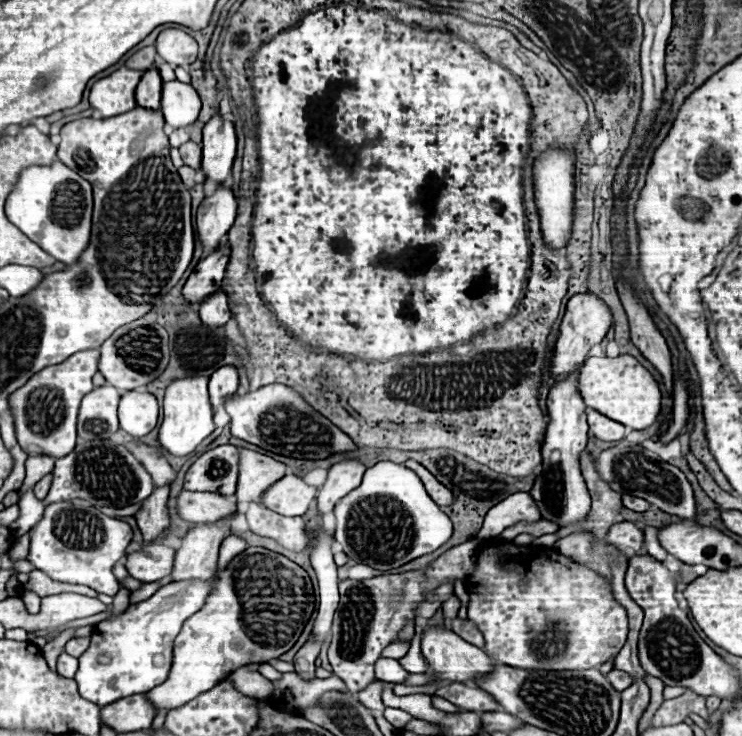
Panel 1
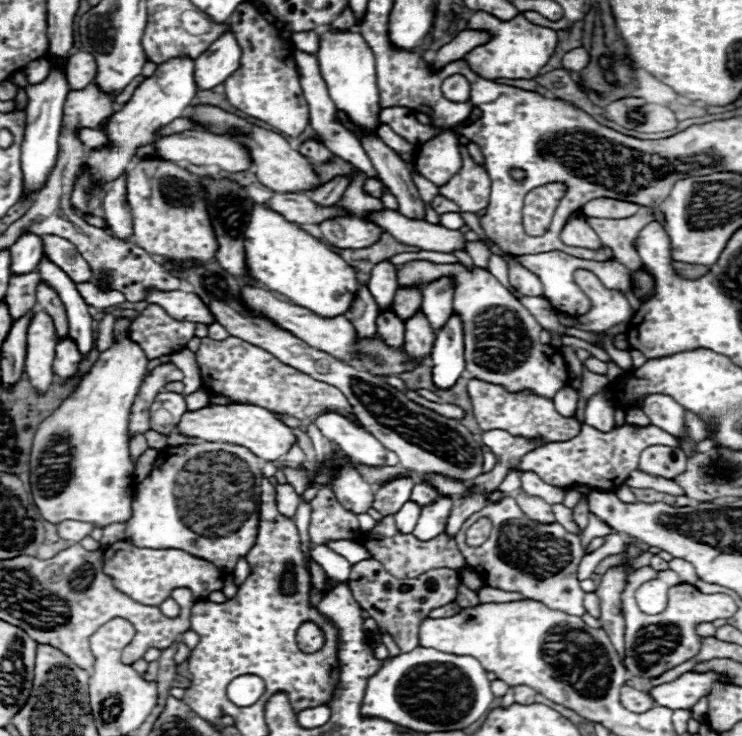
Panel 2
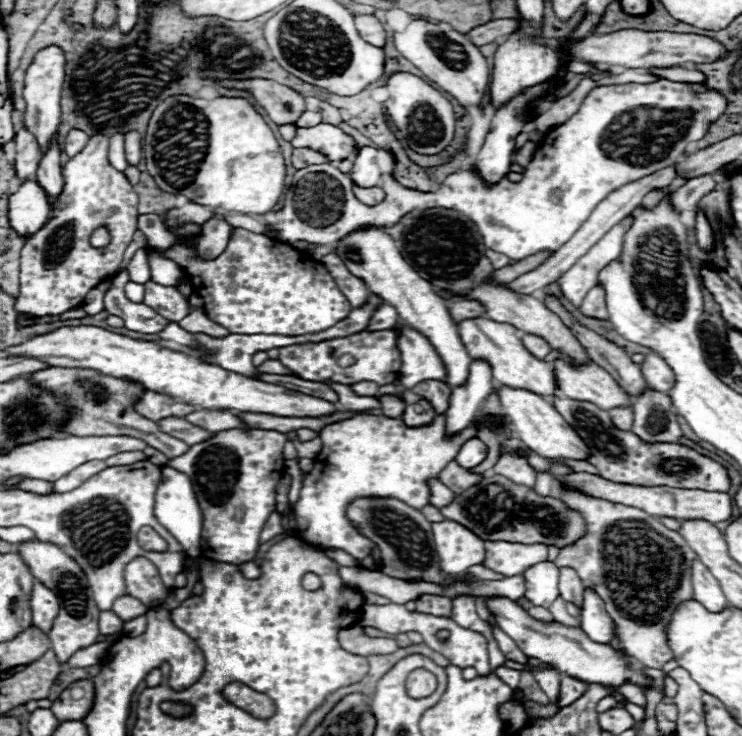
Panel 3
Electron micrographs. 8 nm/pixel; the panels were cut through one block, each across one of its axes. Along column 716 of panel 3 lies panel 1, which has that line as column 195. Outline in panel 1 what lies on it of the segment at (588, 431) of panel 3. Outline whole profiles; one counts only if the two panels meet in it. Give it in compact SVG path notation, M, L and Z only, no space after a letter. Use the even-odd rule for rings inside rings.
M230 444L204 452L186 472L184 490L232 496L238 482L238 462L240 450Z

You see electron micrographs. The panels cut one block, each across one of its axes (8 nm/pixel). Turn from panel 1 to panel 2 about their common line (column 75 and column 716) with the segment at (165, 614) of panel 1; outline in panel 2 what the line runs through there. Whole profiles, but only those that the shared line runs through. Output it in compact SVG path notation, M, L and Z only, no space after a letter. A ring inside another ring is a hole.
M686 672L680 678L654 686L650 690L650 696L656 700L658 706L666 706L672 710L688 710L692 708L704 694L710 692L712 682L718 680L716 674L708 672L708 674L694 674L694 672Z

